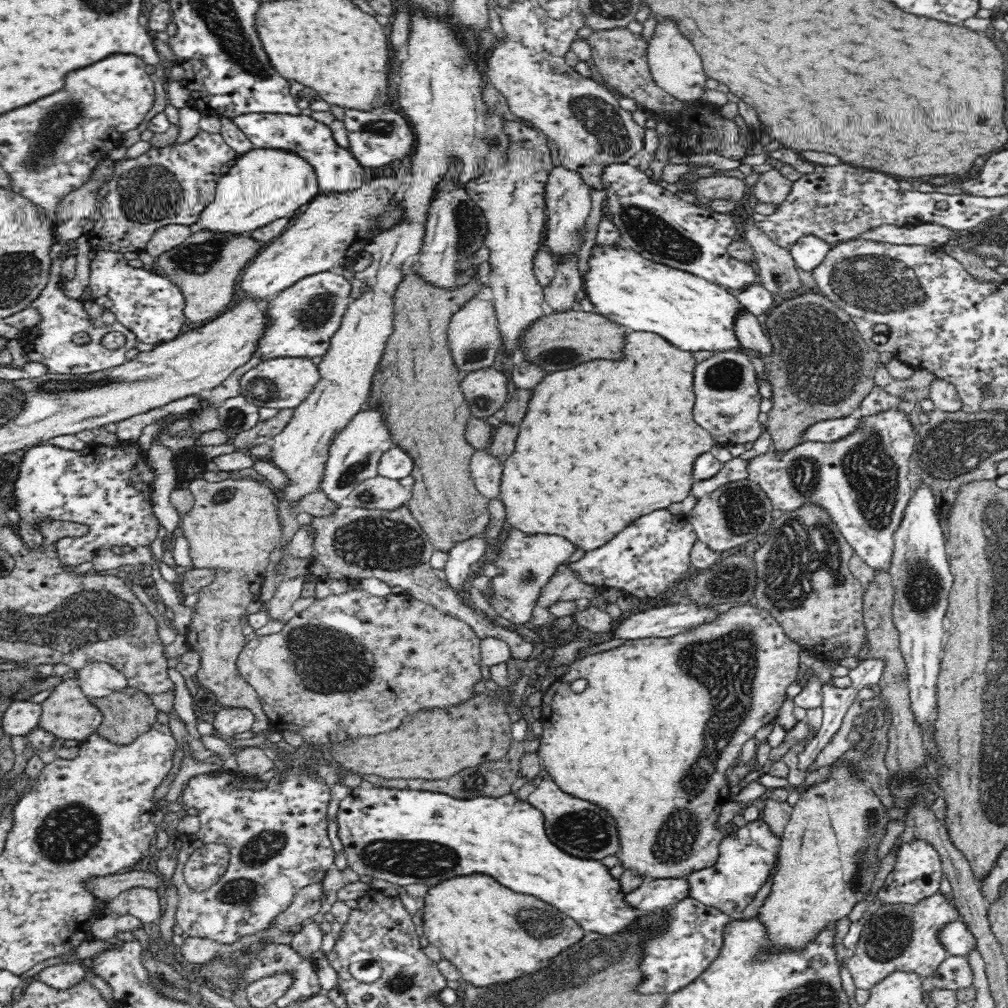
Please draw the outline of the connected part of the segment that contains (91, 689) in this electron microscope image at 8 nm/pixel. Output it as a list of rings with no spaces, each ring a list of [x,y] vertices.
[[[93,662],[74,673],[83,694],[102,698],[129,687],[126,677],[109,664]]]

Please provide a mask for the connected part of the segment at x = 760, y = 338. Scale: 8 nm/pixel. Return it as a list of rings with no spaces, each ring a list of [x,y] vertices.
[[[746,309],[746,312],[738,316],[735,328],[740,344],[744,348],[750,348],[758,357],[766,358],[772,354],[772,341],[766,334],[762,319],[750,314]]]

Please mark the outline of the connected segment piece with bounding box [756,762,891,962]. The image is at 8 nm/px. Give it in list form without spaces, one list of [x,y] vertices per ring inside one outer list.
[[[844,762],[840,766],[832,764],[822,782],[816,782],[801,791],[783,830],[778,860],[780,864],[770,886],[770,894],[757,913],[760,925],[766,930],[766,944],[756,954],[758,961],[764,962],[772,954],[784,950],[798,953],[816,942],[821,933],[837,930],[838,922],[849,916],[858,902],[866,899],[872,882],[876,882],[882,856],[880,846],[888,834],[886,826],[890,821],[890,810],[882,804],[880,796],[862,776],[858,762]]]

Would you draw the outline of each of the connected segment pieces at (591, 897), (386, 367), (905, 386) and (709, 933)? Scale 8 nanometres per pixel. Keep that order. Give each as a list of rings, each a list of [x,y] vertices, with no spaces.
[[[365,782],[356,788],[349,787],[350,792],[339,802],[339,810],[334,818],[336,836],[343,844],[348,868],[358,876],[370,876],[398,887],[424,884],[430,888],[456,876],[486,874],[514,892],[536,896],[542,902],[562,910],[561,913],[574,918],[586,933],[616,934],[629,930],[641,915],[641,912],[626,906],[623,901],[625,894],[619,889],[619,882],[600,860],[572,858],[548,842],[544,834],[544,818],[540,816],[540,810],[527,800],[522,802],[513,793],[460,800],[442,792],[416,792],[386,786]]]
[[[415,272],[409,273],[394,294],[394,332],[372,377],[371,388],[362,410],[375,410],[381,414],[395,447],[402,448],[413,459],[411,476],[414,485],[406,504],[418,520],[433,549],[450,552],[457,544],[481,536],[488,522],[488,498],[479,492],[471,474],[470,464],[475,449],[467,442],[465,429],[472,416],[467,400],[460,390],[466,370],[458,369],[452,358],[448,327],[450,318],[483,287],[482,280],[474,280],[454,290],[439,290],[419,280]]]
[[[881,365],[875,372],[875,388],[904,402],[920,403],[924,398],[929,398],[934,379],[932,374],[921,369],[905,379],[894,378],[894,375],[890,375],[888,369]]]
[[[690,897],[672,906],[665,934],[646,939],[643,945],[645,958],[640,967],[645,970],[647,980],[640,986],[640,993],[679,992],[708,971],[724,949],[725,929],[732,918]]]

